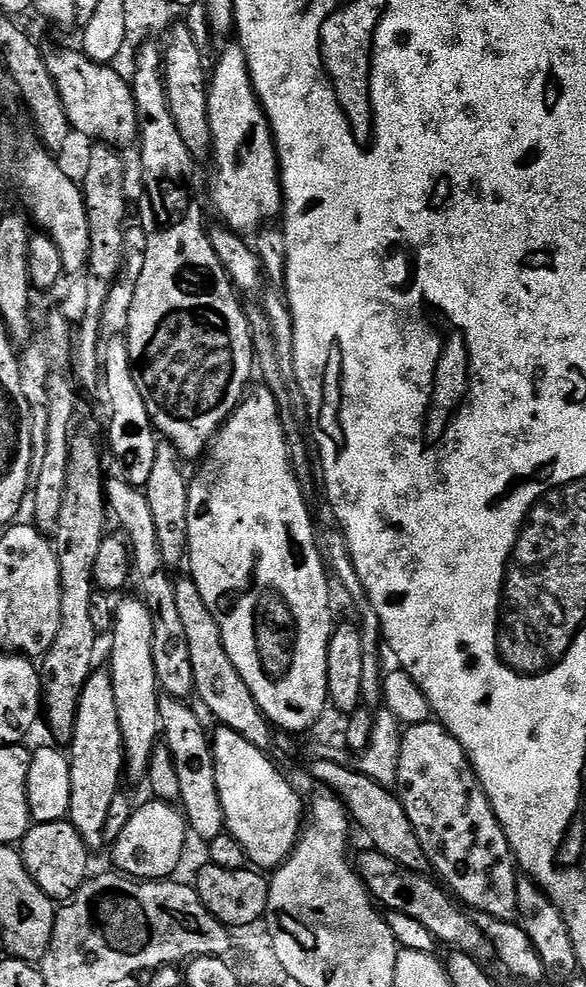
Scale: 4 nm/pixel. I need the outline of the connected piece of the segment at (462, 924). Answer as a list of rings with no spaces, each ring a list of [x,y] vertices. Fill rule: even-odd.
[[[367,851],[361,854],[360,860],[358,856],[358,871],[377,905],[383,906],[388,912],[407,914],[422,922],[422,926],[426,926],[426,930],[430,930],[441,945],[449,944],[449,949],[474,956],[481,962],[493,955],[491,943],[475,925],[473,917],[431,875],[407,869],[378,851]]]

